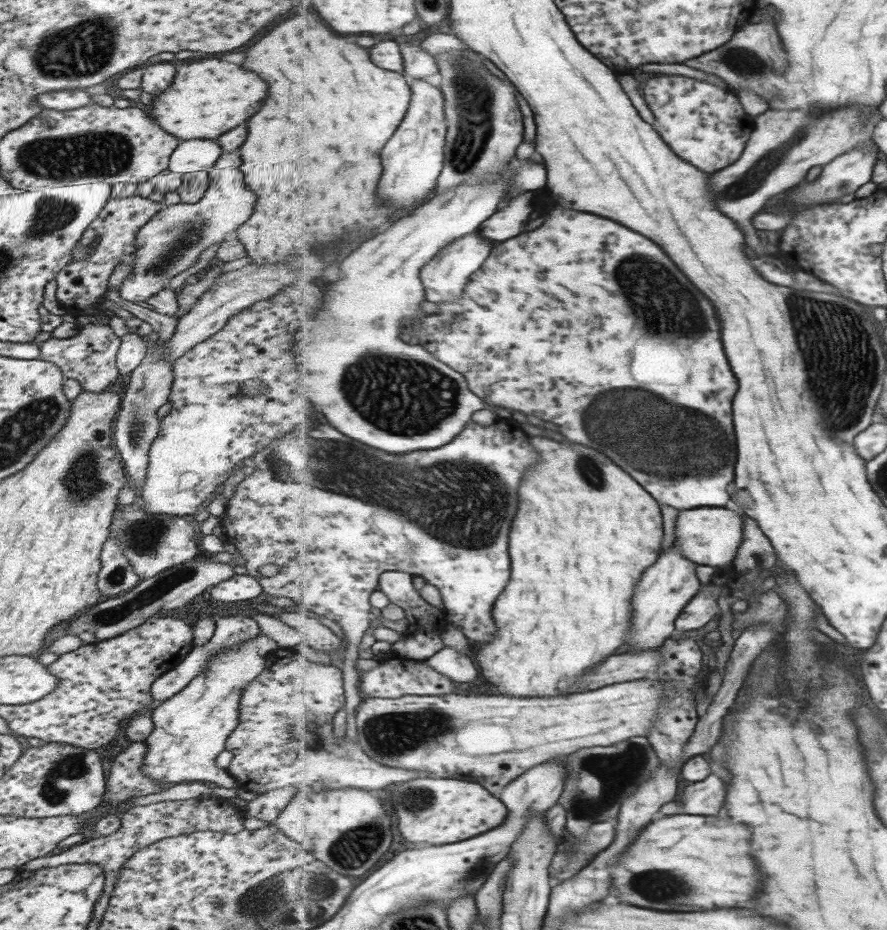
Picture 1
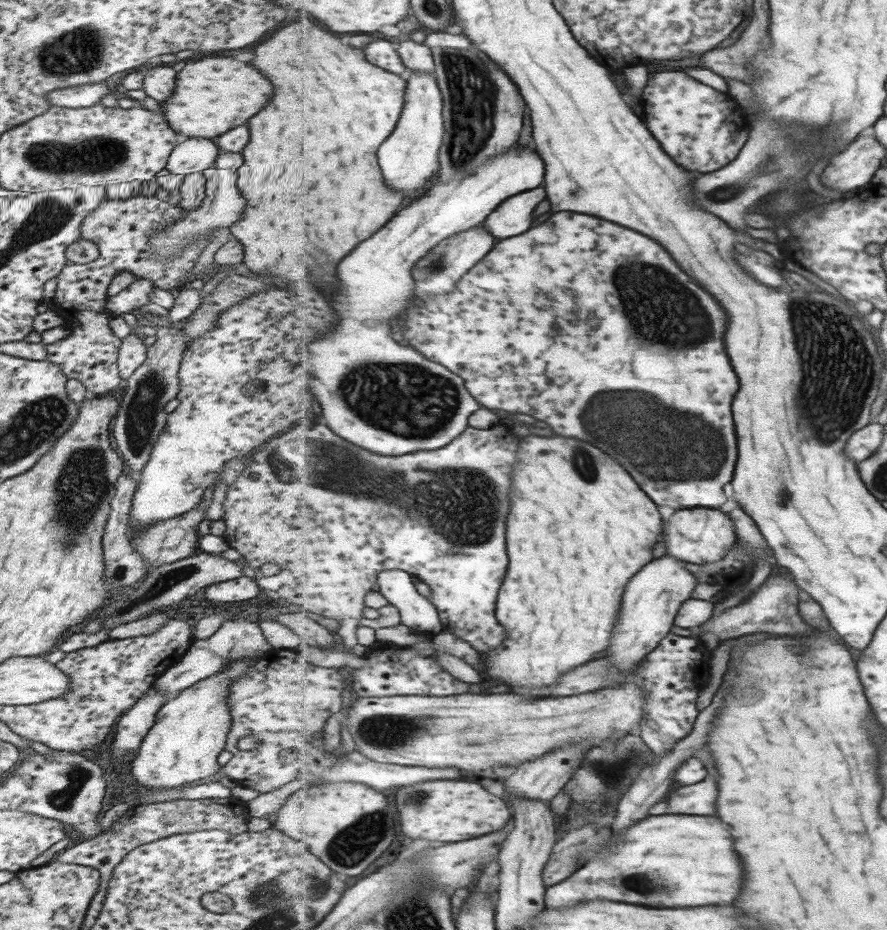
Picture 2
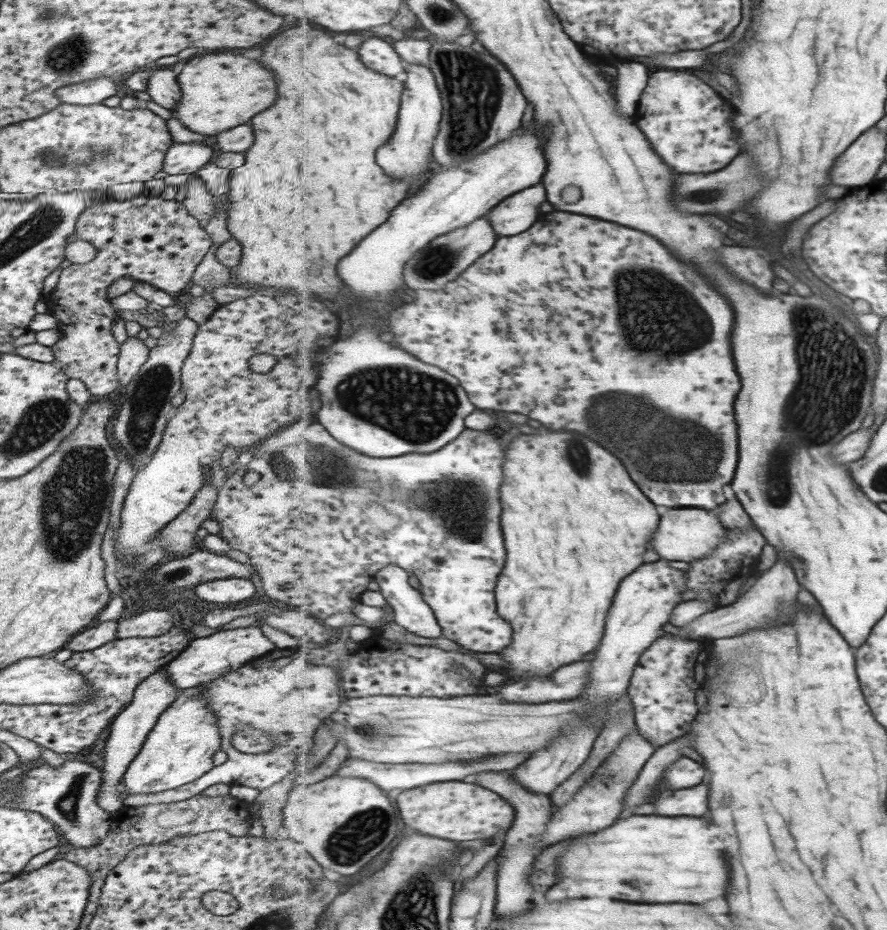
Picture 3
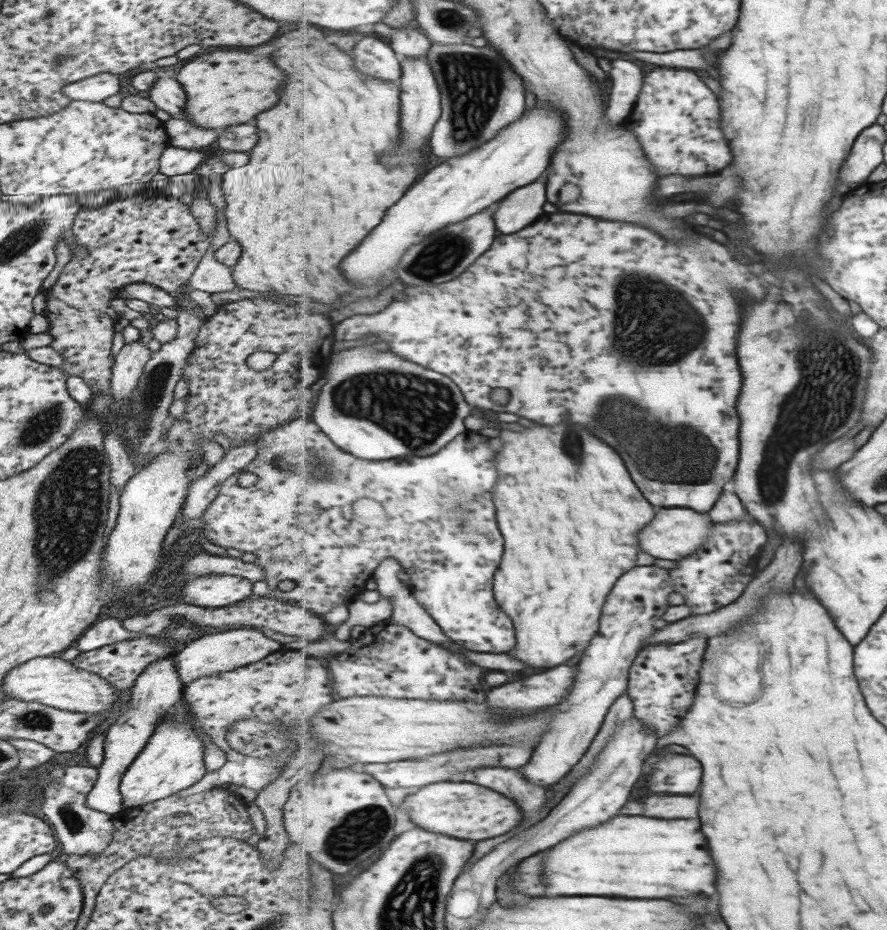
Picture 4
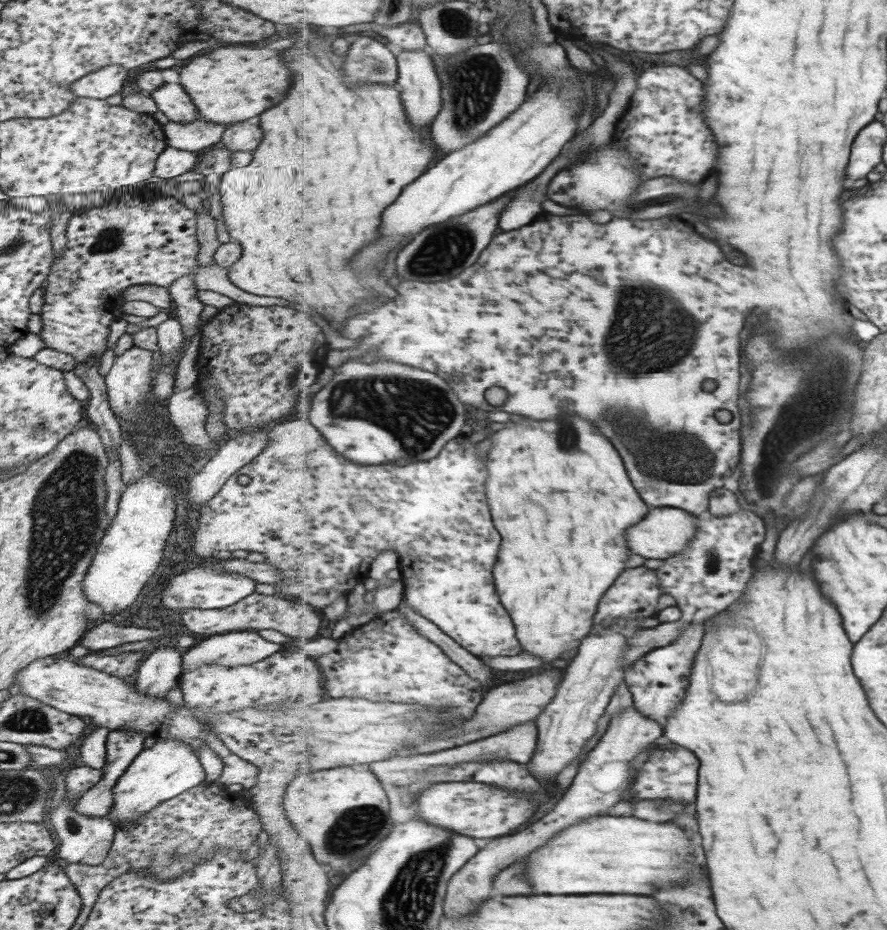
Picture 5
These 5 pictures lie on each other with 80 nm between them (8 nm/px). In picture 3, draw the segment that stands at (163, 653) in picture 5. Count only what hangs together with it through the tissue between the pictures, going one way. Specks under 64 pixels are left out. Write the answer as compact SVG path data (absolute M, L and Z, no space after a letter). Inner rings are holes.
M166 667L159 668L136 686L132 692L132 700L114 716L107 727L109 732L104 739L103 759L99 764L102 771L102 781L96 794L96 803L110 816L113 816L123 806L115 786L119 784L132 758L139 752L147 733L155 726L159 714L168 708L178 694L179 688L166 677Z

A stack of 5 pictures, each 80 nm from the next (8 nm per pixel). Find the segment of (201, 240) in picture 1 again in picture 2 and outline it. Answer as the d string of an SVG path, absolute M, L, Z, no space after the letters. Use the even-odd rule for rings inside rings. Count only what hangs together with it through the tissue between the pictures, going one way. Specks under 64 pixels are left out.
M213 166L202 170L201 174L206 178L204 184L205 196L193 210L182 209L180 217L173 221L159 235L151 235L148 245L151 251L155 251L158 260L164 260L175 253L181 253L194 238L208 238L214 228L229 228L242 217L245 206L243 195L236 185L236 169L219 169ZM135 277L124 290L114 296L108 296L104 307L114 316L129 312L130 309L140 309L148 303L148 294L154 287L149 279Z

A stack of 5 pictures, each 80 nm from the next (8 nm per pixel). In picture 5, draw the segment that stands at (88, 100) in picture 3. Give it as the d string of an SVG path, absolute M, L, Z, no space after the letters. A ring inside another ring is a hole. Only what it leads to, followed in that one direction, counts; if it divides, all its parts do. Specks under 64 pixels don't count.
M110 64L89 72L78 81L72 82L70 91L76 97L103 100L107 96L119 93L125 78L127 78L127 70L116 64Z

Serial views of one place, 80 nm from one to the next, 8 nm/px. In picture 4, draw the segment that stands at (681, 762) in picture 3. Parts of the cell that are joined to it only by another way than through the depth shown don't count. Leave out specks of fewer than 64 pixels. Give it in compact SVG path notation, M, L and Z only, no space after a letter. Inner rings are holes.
M667 754L653 770L647 782L649 792L677 792L693 794L703 780L703 766L697 758L685 754Z

